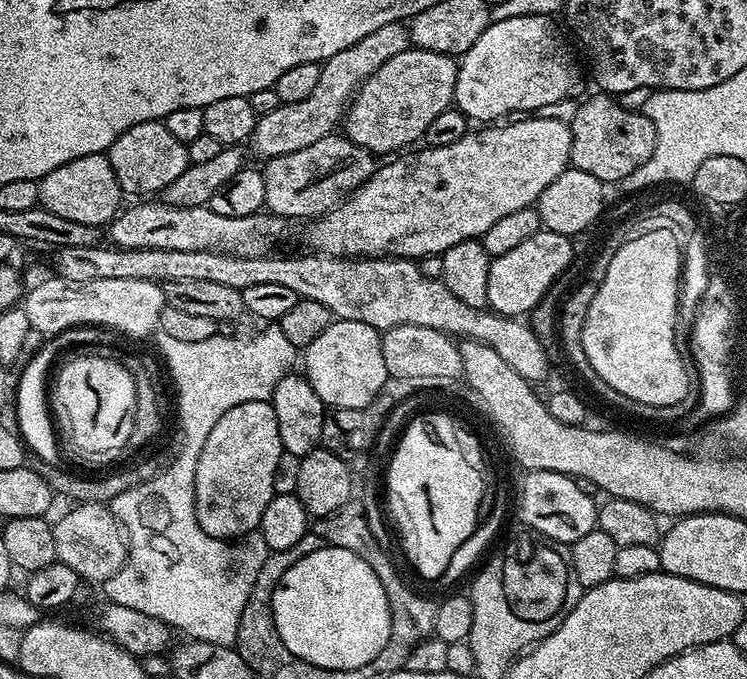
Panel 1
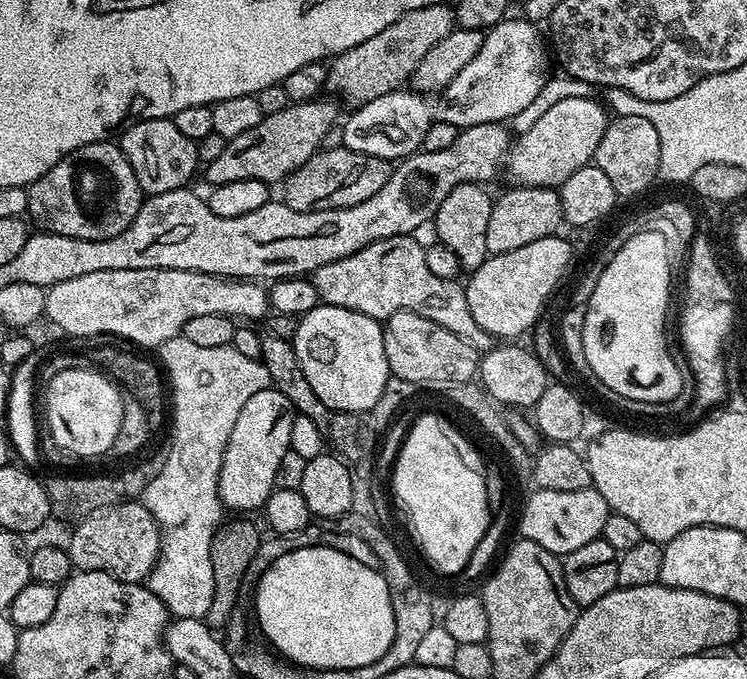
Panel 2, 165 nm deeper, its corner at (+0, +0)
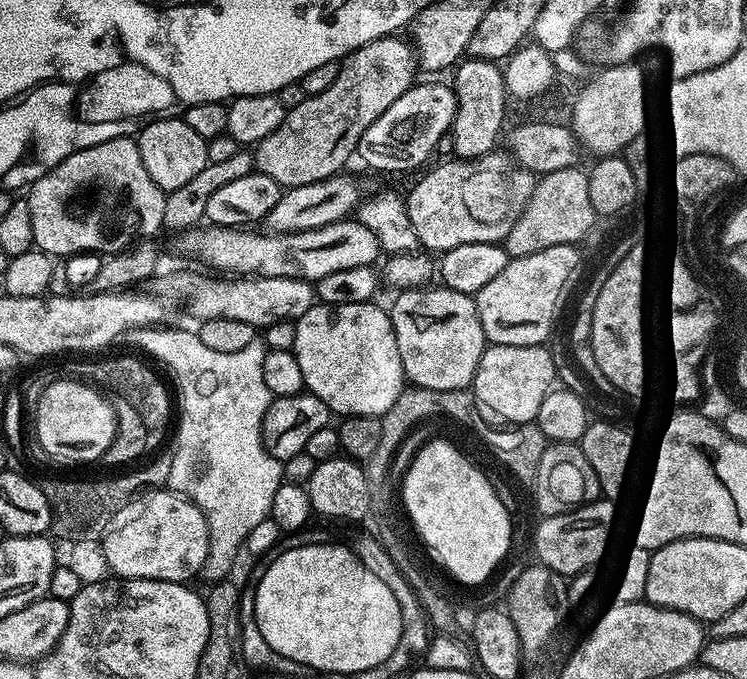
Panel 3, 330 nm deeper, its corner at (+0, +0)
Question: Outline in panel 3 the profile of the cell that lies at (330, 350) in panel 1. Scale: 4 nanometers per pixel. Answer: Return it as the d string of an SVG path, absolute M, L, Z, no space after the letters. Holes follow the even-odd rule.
M313 303L295 321L292 353L304 379L303 387L317 396L329 413L381 417L406 387L392 317L376 305Z

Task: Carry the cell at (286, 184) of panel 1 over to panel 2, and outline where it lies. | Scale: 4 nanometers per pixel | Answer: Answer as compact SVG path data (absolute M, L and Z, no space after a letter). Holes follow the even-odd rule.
M337 146L325 147L315 152L306 162L294 170L288 179L283 181L284 196L282 202L290 206L290 210L299 212L317 212L318 210L334 210L358 206L358 202L366 202L373 194L378 194L382 186L390 178L393 165L382 158L374 158L374 154L358 154L354 150Z

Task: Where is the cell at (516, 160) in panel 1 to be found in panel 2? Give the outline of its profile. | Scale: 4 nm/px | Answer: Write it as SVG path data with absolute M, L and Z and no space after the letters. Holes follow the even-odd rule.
M564 96L554 101L521 134L520 141L511 145L506 172L516 179L513 181L526 186L556 188L564 184L566 178L574 174L574 170L593 163L598 142L602 142L602 134L610 119L605 105L599 99L596 100L588 96Z

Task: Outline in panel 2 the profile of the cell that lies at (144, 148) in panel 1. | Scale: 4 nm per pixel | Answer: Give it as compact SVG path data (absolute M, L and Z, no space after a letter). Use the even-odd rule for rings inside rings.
M171 119L137 120L135 124L127 125L119 136L118 143L122 154L126 154L126 162L134 166L140 188L148 196L166 194L170 190L185 187L189 183L188 179L198 169L196 141L188 140L186 134L181 134Z

